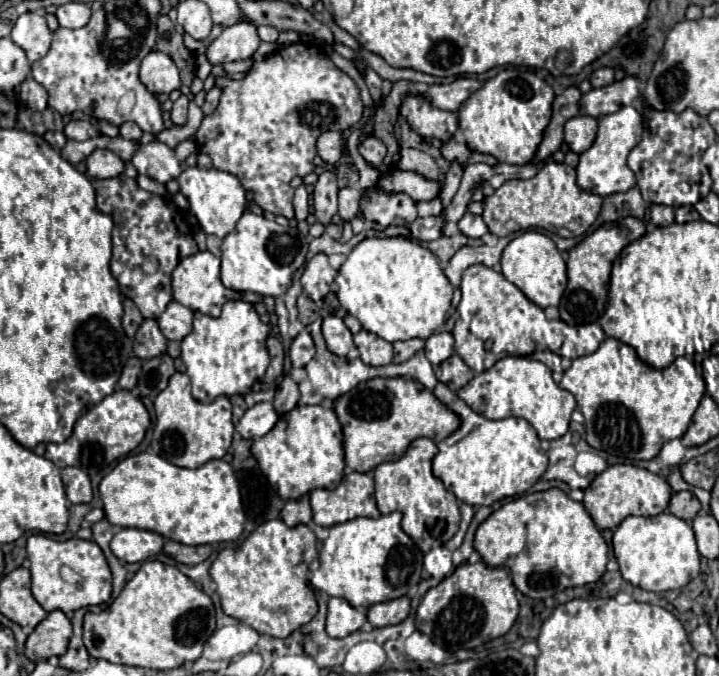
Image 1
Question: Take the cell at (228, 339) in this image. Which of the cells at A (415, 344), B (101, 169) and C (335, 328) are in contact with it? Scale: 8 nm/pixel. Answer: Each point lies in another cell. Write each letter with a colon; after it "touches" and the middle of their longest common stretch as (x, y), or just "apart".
A: apart
B: apart
C: apart

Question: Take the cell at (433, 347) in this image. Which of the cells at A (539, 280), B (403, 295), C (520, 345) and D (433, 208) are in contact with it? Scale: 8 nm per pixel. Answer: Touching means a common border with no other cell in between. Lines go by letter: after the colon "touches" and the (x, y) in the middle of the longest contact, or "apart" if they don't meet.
A: apart
B: touches (433, 333)
C: touches (454, 341)
D: apart

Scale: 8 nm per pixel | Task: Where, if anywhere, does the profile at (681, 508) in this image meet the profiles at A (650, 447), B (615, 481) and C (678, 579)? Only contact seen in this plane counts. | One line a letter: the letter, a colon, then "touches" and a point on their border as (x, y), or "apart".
A: apart
B: touches (669, 501)
C: touches (678, 517)

